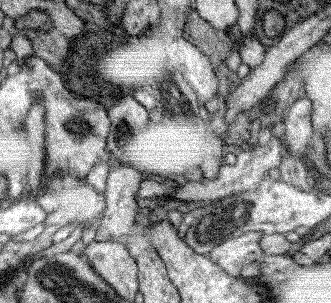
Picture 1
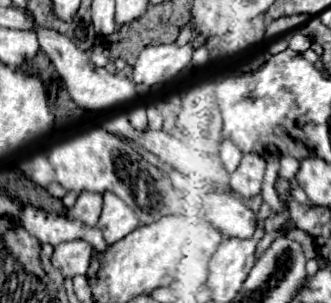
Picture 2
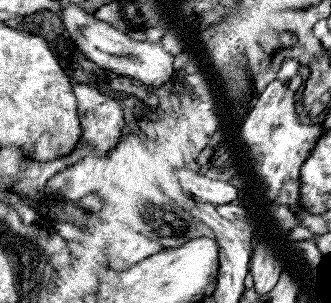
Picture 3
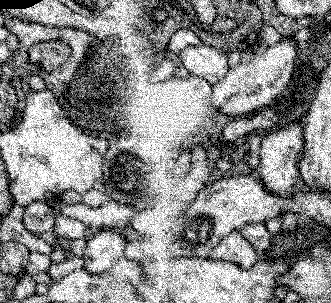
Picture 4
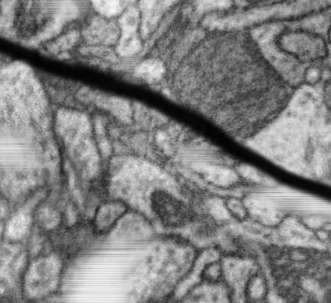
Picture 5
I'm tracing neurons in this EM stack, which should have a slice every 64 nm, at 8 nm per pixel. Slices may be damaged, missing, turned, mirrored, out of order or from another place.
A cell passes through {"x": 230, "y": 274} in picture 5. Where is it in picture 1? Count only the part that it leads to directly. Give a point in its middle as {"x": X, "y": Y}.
{"x": 111, "y": 259}

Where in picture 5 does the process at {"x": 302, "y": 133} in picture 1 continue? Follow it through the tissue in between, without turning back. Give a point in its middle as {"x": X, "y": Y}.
{"x": 81, "y": 163}

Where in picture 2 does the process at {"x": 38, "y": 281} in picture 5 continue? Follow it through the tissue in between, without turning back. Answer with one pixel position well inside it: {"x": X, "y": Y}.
{"x": 75, "y": 258}

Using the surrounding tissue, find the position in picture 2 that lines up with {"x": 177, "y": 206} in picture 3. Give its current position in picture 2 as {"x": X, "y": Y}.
{"x": 159, "y": 179}

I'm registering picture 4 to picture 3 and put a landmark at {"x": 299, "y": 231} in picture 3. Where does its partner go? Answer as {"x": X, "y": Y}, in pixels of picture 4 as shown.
{"x": 10, "y": 232}

